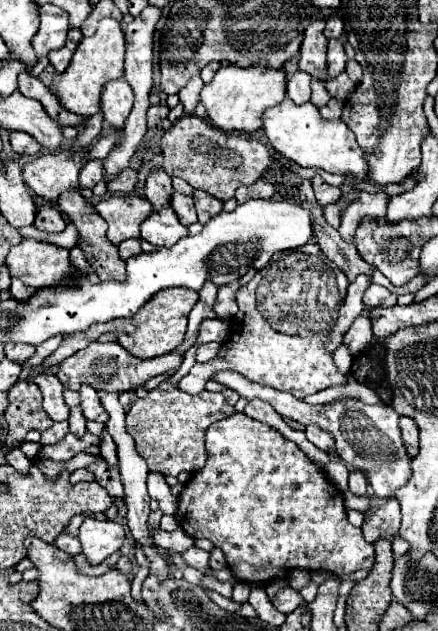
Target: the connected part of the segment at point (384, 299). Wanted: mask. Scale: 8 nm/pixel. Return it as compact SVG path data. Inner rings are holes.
M374 283L364 293L366 307L390 307L390 305L396 305L396 299L398 299L396 293L390 293L386 287L380 287Z

